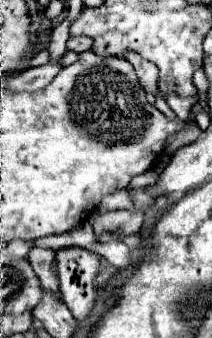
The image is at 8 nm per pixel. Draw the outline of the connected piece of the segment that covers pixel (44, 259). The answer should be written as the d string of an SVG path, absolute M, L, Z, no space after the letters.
M32 248L28 254L28 262L36 272L40 284L52 292L58 292L58 280L54 270L54 250L46 248Z

